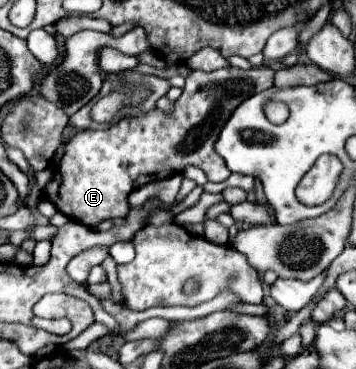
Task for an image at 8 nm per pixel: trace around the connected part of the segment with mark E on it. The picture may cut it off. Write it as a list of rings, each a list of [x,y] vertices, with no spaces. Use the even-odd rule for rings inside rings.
[[[224,67],[210,73],[192,71],[170,113],[156,107],[146,115],[124,117],[102,131],[78,131],[66,145],[52,181],[44,187],[44,199],[54,203],[70,219],[92,227],[104,219],[126,217],[126,197],[130,191],[144,183],[182,173],[188,165],[202,169],[214,183],[226,181],[230,169],[214,151],[214,141],[226,119],[244,99],[272,85],[274,69],[270,67],[252,67],[248,71]]]

